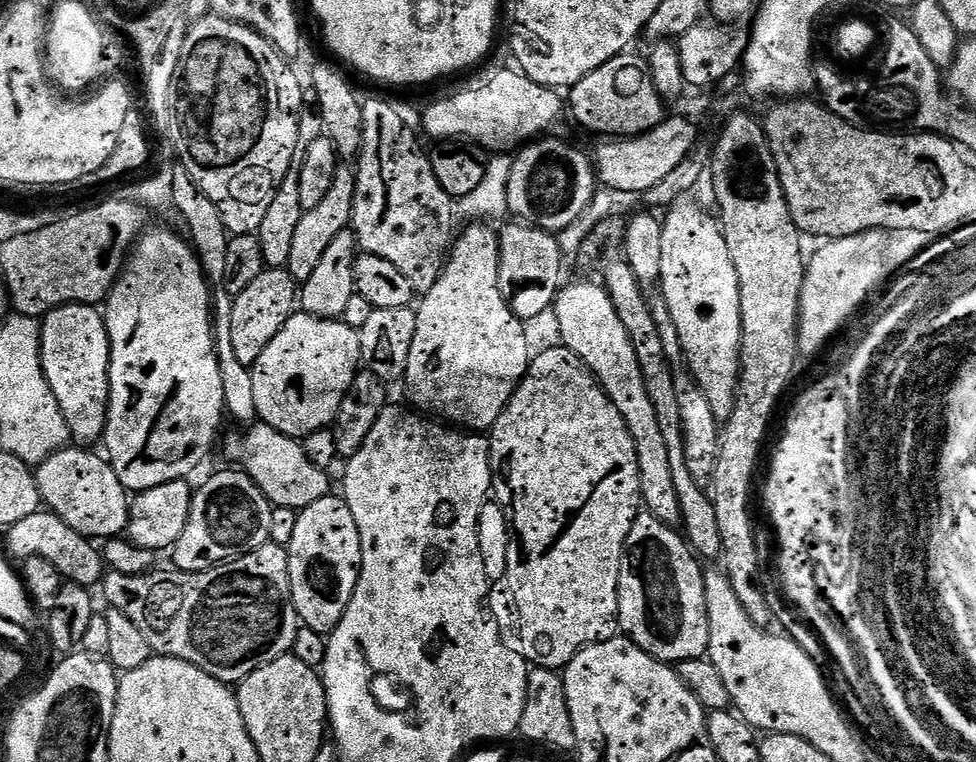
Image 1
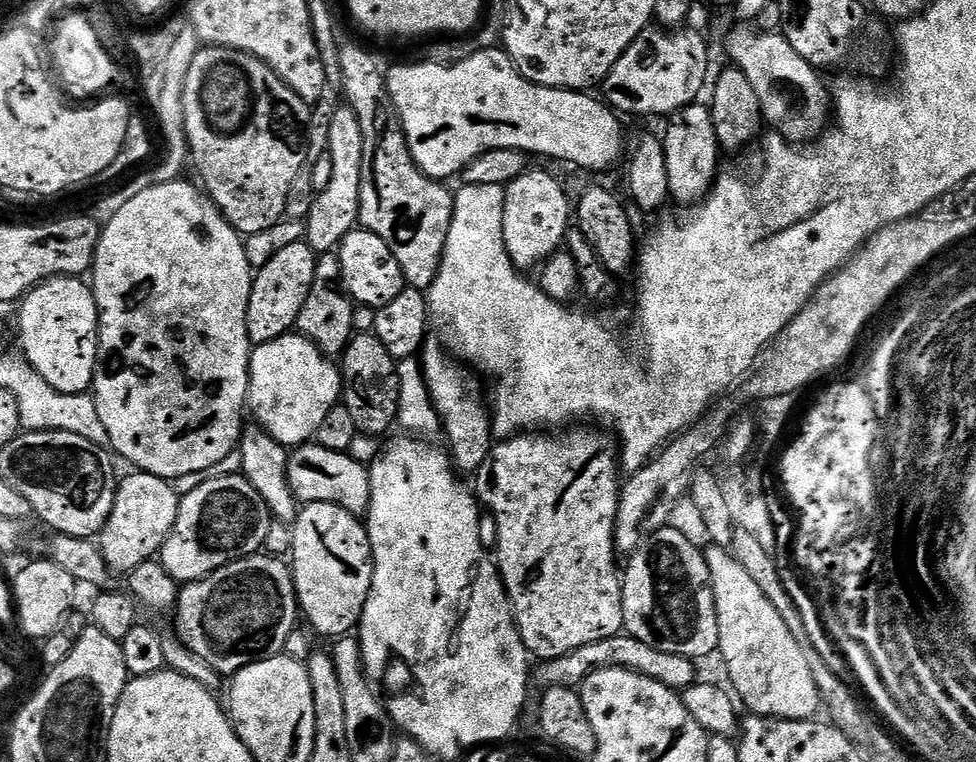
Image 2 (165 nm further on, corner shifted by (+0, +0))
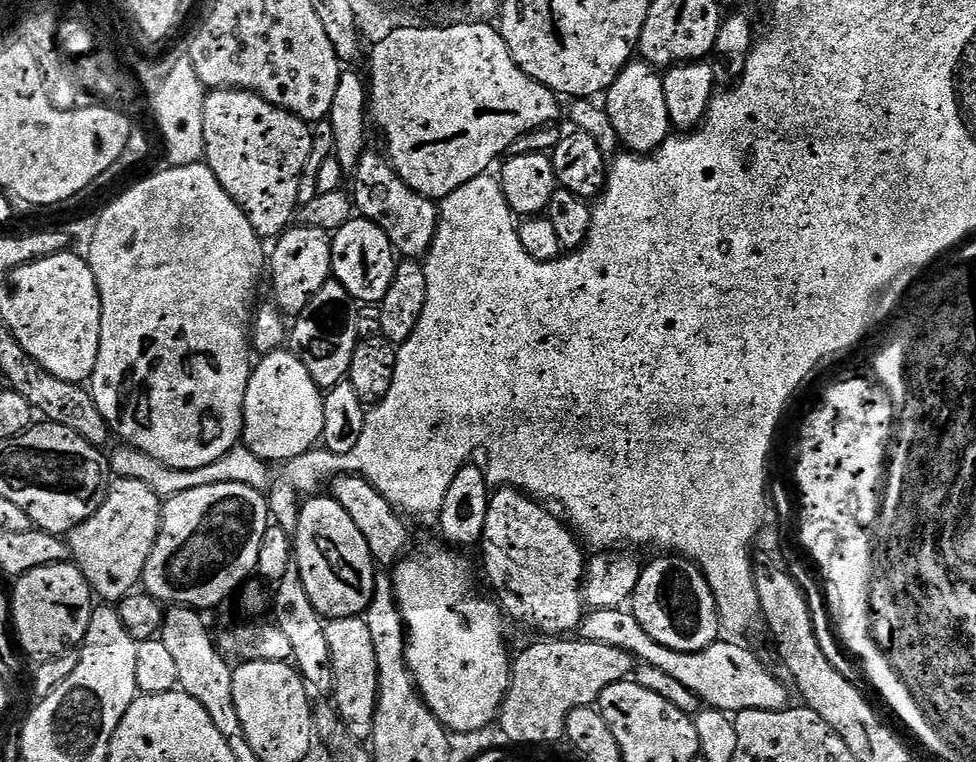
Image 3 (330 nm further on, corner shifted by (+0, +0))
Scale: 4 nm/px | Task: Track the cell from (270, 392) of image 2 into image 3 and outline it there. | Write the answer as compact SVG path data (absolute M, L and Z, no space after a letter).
M284 351L259 357L246 390L243 435L247 447L265 462L298 458L313 451L324 435L324 392L314 382L307 363L295 351Z

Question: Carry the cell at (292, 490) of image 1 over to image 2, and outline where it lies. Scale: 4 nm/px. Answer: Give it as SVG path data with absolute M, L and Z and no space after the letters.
M315 442L301 444L288 458L288 484L301 505L326 502L345 508L351 516L364 518L372 491L368 468L360 464L363 463L348 452L326 450L326 446Z

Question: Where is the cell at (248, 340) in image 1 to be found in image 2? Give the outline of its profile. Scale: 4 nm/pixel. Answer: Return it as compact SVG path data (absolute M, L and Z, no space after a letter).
M301 242L286 246L286 250L274 254L274 258L270 258L270 262L266 262L266 266L255 273L246 316L246 330L253 345L268 344L295 329L298 314L302 314L302 306L306 306L306 298L314 282L317 259L317 253L312 251L310 245Z

